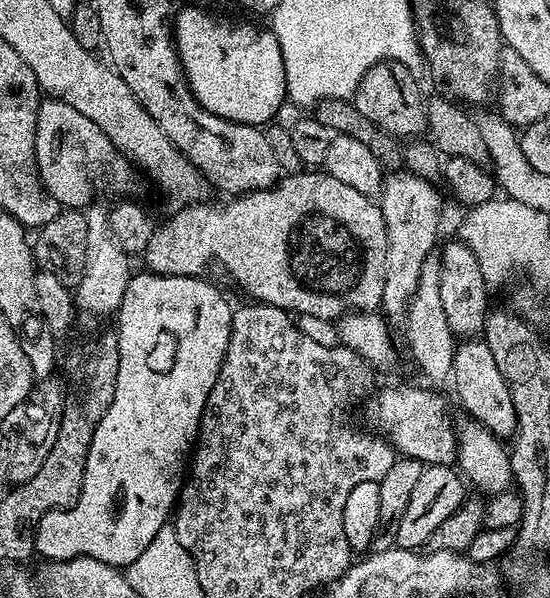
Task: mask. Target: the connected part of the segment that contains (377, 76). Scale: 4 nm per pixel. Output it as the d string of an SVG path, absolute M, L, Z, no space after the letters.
M383 62L374 64L356 86L352 103L356 110L368 118L381 131L395 138L418 138L427 131L424 95L418 89L415 73L402 64Z

